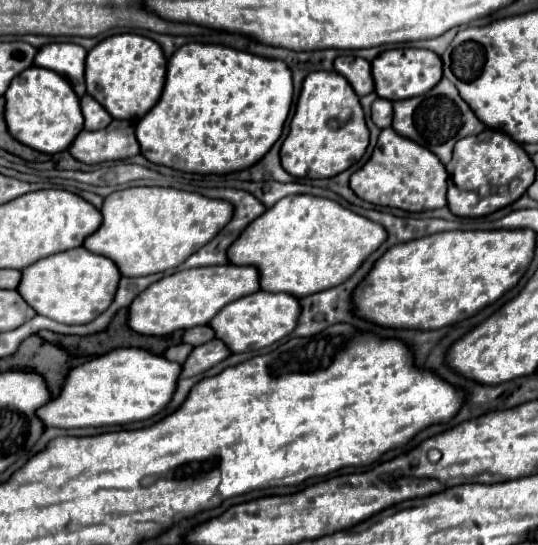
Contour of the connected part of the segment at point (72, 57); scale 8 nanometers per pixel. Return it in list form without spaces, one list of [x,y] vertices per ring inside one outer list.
[[[45,44],[35,56],[35,66],[61,74],[73,86],[77,96],[85,94],[83,66],[87,50],[79,44]]]

